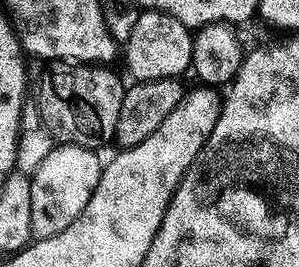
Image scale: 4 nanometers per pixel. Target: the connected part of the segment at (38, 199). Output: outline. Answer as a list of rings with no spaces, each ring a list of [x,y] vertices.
[[[64,143],[54,147],[46,160],[30,177],[31,182],[31,230],[34,239],[49,239],[58,235],[82,214],[91,192],[98,184],[103,169],[100,155],[85,146]]]

